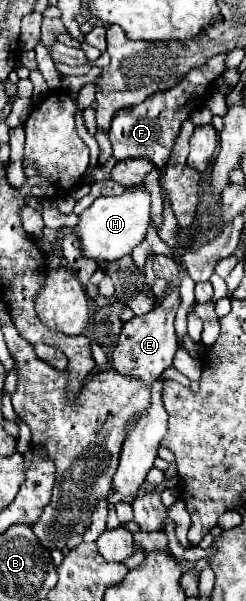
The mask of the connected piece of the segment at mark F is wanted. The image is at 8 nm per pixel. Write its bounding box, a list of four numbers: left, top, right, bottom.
[109,52,227,170]

